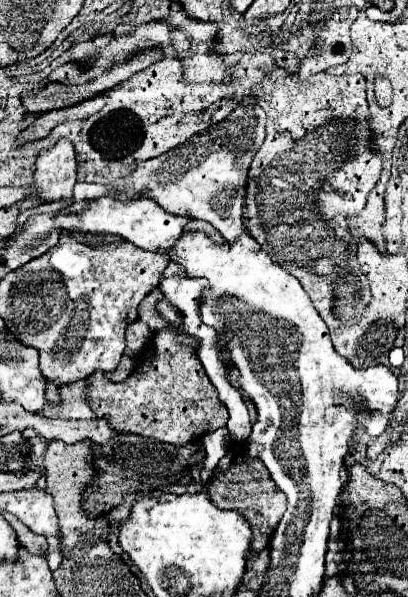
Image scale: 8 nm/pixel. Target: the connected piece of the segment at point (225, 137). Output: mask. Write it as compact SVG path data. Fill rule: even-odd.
M237 107L223 121L195 133L169 153L149 159L133 171L133 175L111 185L127 193L123 199L147 195L155 199L171 215L183 215L211 223L227 243L235 243L243 233L243 205L247 171L253 155L265 139L265 111L261 107Z

